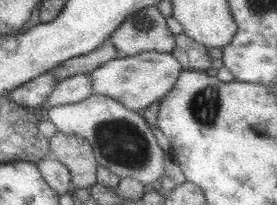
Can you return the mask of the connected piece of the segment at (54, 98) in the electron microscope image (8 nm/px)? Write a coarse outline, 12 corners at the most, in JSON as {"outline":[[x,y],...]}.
{"outline":[[91,76],[59,81],[42,107],[79,103],[93,94]]}

